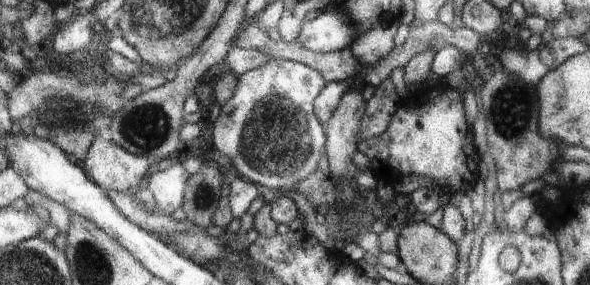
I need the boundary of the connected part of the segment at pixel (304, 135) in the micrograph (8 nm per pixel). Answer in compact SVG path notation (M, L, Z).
M272 58L268 63L245 71L238 77L235 92L218 107L218 117L211 134L214 147L232 161L242 179L281 192L293 190L300 179L314 171L323 153L324 128L314 115L312 102L326 83L311 67L282 58Z

